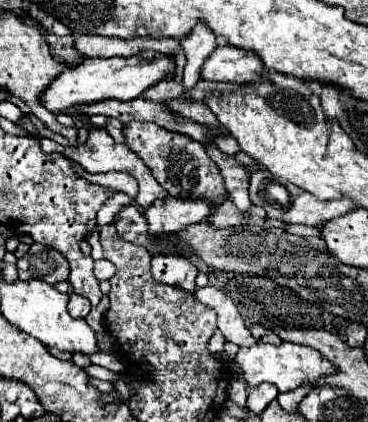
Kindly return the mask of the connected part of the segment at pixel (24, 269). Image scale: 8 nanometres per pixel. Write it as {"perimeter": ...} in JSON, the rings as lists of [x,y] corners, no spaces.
{"perimeter":[[[33,242],[29,246],[29,252],[17,262],[17,270],[19,270],[21,280],[39,278],[47,284],[63,282],[69,276],[69,264],[65,256],[37,242]]]}

